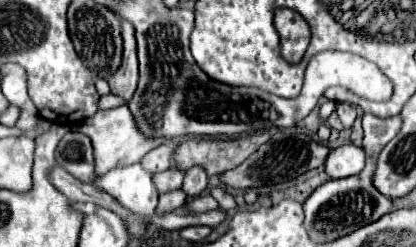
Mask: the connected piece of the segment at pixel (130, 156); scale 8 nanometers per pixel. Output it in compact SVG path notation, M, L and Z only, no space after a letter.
M126 105L106 109L106 111L98 111L94 117L78 123L76 129L92 139L94 161L96 161L94 171L98 175L104 175L104 173L108 173L110 169L116 169L116 167L126 167L126 165L138 163L142 159L142 155L146 155L150 149L154 149L154 147L158 147L162 143L158 139L144 137L138 131L138 127L134 125L134 117L130 117L130 109Z

